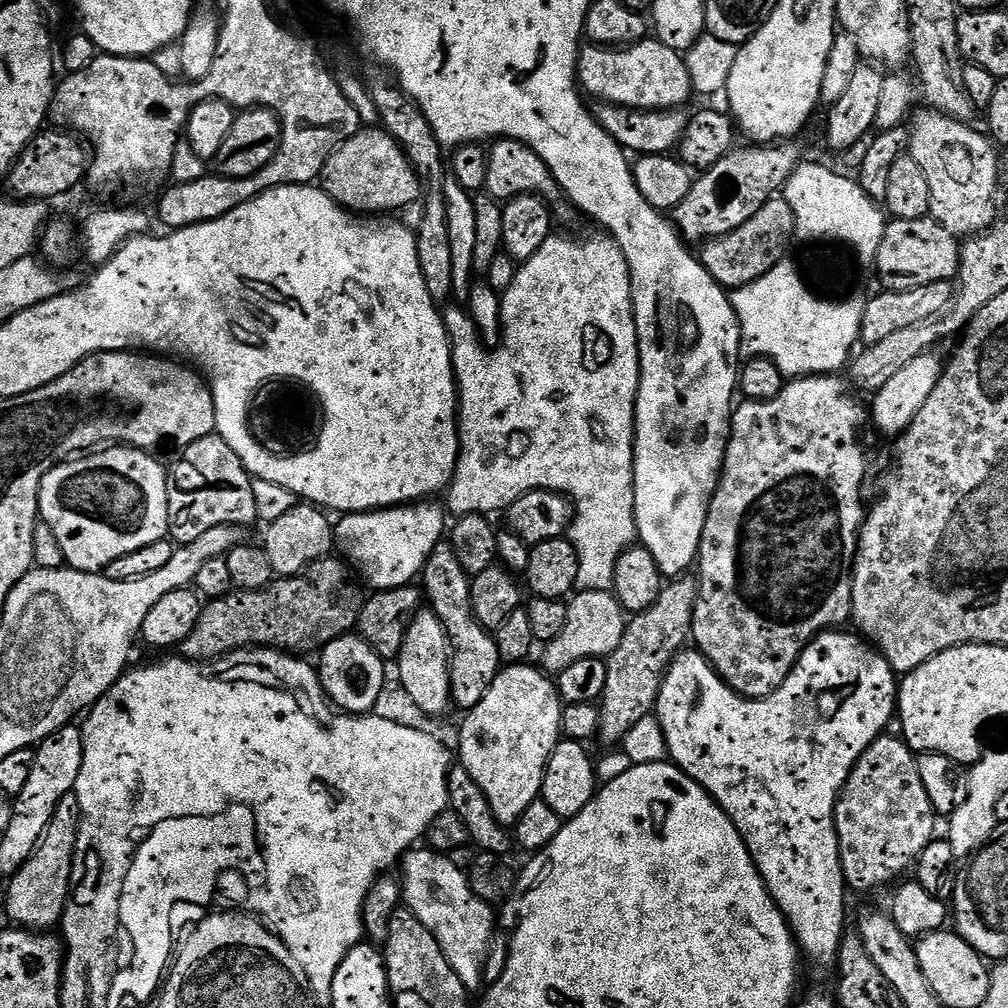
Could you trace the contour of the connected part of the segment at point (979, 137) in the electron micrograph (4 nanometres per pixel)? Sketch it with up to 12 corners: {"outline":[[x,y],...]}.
{"outline":[[927,106],[907,151],[930,216],[957,238],[998,219],[1000,160],[971,123]]}

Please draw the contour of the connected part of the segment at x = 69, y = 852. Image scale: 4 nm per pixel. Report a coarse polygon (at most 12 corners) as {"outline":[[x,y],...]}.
{"outline":[[58,802],[36,853],[7,881],[13,925],[52,930],[72,886],[80,807]]}

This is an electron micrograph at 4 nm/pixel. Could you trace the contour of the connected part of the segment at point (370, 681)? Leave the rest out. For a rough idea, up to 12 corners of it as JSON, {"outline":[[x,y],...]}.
{"outline":[[359,634],[318,653],[324,693],[339,711],[368,714],[386,662]]}

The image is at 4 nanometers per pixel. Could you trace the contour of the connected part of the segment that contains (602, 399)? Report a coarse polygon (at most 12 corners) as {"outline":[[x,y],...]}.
{"outline":[[553,234],[489,350],[443,309],[453,517],[572,502],[576,588],[637,543],[640,347],[607,234]]}

